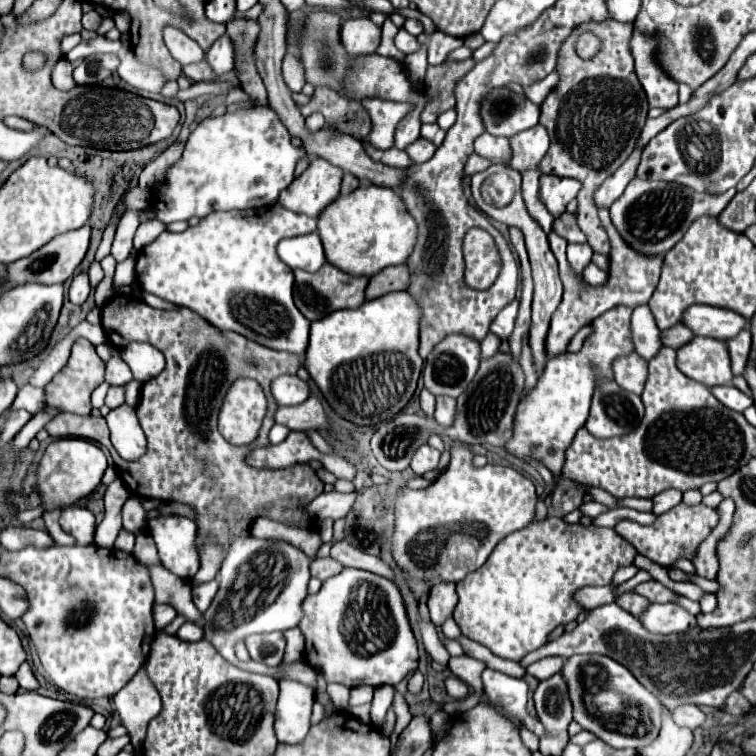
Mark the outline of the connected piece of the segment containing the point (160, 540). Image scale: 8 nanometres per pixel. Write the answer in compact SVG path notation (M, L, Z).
M158 516L158 518L148 518L148 532L158 546L158 554L162 558L164 568L168 568L170 572L174 572L176 576L180 576L184 580L192 580L200 566L198 550L194 546L196 524L184 516Z

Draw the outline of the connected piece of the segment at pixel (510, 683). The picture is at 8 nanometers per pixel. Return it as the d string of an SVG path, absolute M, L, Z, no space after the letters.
M486 668L482 672L484 692L492 706L496 706L506 716L524 722L530 732L536 736L544 736L544 726L540 720L532 718L526 712L526 700L528 700L528 684L522 678L512 678L508 674L496 672Z

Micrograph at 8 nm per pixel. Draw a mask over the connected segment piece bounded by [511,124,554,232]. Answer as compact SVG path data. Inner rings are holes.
M536 124L530 130L518 132L512 138L512 159L511 167L519 170L522 176L522 197L526 208L530 212L530 216L546 230L552 230L552 222L554 218L550 216L550 212L546 210L544 202L540 200L540 168L538 162L544 158L544 154L548 152L548 132L546 128L542 128L542 124Z

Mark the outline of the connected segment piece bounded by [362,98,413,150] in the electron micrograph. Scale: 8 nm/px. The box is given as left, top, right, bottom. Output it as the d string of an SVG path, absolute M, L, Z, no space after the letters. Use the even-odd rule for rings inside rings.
M366 98L362 100L362 104L370 112L370 118L372 118L372 132L364 140L380 150L394 146L396 124L412 110L413 105L378 100L378 98Z

